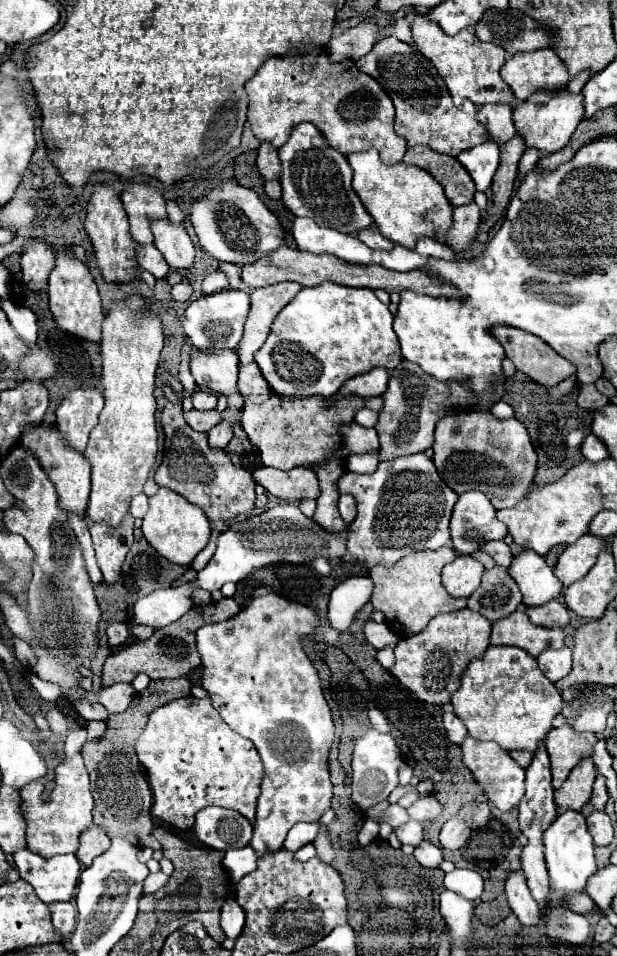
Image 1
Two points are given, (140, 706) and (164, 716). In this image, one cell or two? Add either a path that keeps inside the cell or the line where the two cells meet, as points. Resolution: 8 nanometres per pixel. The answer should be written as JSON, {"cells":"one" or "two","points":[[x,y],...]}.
{"cells":"two","points":[[152,795],[146,770],[141,765],[135,749],[137,739],[145,730],[149,715],[155,709],[171,701],[191,696]]}

